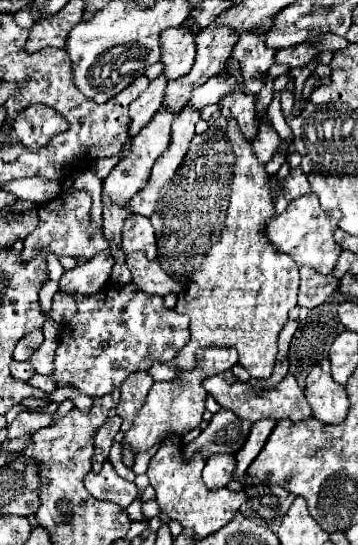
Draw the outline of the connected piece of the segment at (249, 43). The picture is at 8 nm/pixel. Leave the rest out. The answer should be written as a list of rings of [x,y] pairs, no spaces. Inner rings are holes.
[[[245,32],[233,48],[233,58],[239,62],[247,94],[259,94],[263,88],[263,74],[275,64],[277,50],[267,48],[263,34]]]

